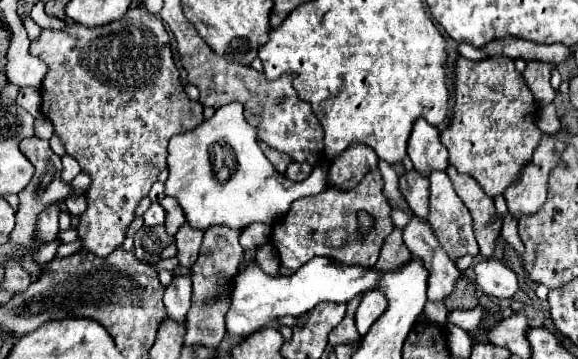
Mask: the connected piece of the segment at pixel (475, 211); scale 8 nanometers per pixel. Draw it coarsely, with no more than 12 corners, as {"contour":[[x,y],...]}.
{"contour":[[449,174],[457,196],[473,216],[481,256],[493,254],[501,220],[475,178]]}

